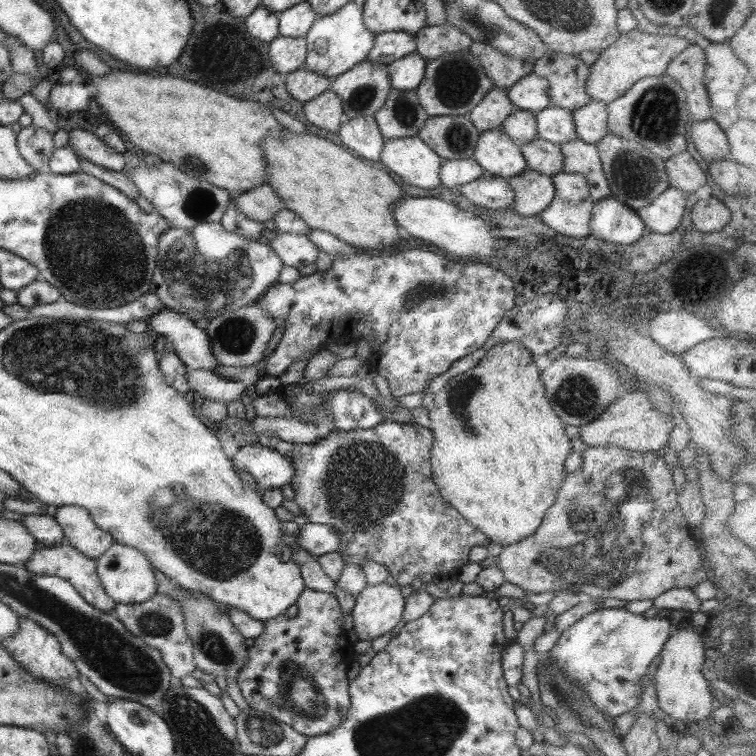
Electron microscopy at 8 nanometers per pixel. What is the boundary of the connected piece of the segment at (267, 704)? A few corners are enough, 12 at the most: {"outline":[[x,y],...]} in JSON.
{"outline":[[304,588],[234,679],[307,738],[350,706],[349,613]]}

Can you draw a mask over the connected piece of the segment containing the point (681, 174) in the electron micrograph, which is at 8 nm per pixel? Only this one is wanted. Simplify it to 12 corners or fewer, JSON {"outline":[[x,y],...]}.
{"outline":[[687,151],[665,160],[668,186],[695,193],[706,174]]}

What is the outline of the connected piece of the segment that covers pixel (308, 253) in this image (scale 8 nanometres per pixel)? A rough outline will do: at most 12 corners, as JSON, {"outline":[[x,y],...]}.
{"outline":[[273,233],[268,246],[285,265],[315,264],[307,236]]}

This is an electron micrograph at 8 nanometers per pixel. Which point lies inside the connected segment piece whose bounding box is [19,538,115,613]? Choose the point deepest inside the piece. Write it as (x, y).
(61, 560)

